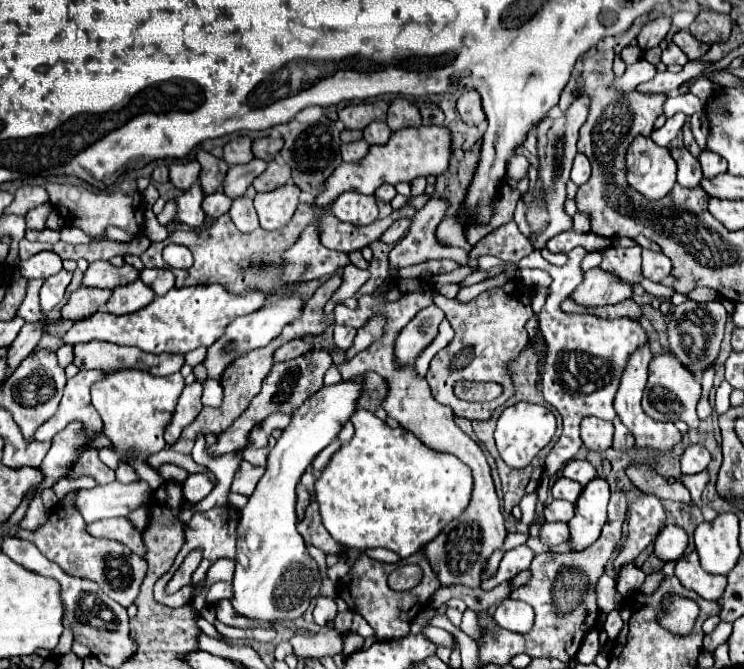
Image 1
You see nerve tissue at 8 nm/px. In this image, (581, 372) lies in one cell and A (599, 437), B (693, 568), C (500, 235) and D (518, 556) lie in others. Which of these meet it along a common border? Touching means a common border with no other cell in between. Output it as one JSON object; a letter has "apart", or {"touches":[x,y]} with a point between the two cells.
{"A":{"touches":[586,417]},"B":"apart","C":{"touches":[526,255]},"D":"apart"}

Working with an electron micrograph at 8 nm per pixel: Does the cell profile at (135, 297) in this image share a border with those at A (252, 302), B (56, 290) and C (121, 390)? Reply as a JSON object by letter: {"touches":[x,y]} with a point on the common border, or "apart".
{"A":{"touches":[128,313]},"B":"apart","C":"apart"}

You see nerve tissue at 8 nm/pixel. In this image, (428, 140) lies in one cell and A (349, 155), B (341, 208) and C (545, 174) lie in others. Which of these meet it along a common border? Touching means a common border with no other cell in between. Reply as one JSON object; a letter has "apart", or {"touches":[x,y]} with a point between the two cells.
{"A":{"touches":[360,159]},"B":{"touches":[349,191]},"C":"apart"}

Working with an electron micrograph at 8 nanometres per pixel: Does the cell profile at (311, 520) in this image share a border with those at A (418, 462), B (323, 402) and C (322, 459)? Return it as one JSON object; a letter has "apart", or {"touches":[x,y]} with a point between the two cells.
{"A":{"touches":[324,525]},"B":{"touches":[300,533]},"C":"apart"}

